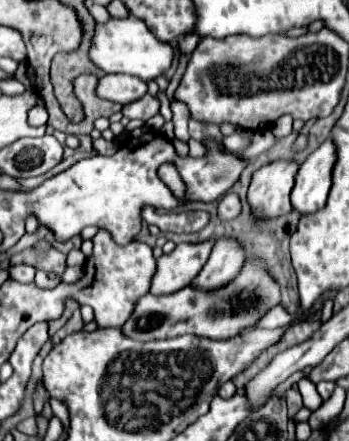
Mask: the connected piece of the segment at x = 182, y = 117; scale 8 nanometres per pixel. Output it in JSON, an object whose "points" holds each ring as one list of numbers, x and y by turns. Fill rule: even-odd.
{"points":[[181,55,181,57,179,57,179,69,177,69,175,77,171,79,171,83,169,83,169,87,167,87,167,97,169,97,170,108,173,113,172,121,174,124,175,137,188,143,190,139,188,132,189,109,187,109,185,103,179,103,179,101,175,99,175,89,177,89,179,81,181,81,181,75,183,75,183,71,185,71,185,65,187,65,187,57]]}

